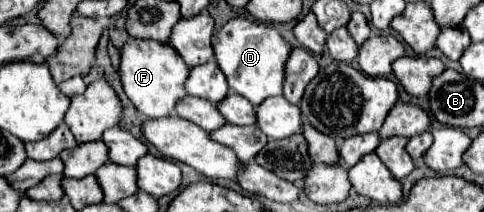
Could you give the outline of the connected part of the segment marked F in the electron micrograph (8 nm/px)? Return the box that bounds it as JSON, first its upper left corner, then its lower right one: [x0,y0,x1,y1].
[121,39,189,119]

